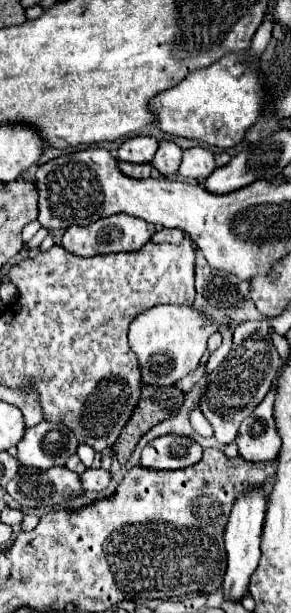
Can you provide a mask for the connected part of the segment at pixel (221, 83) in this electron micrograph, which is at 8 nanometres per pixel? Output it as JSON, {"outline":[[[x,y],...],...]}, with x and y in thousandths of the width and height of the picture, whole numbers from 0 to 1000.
{"outline":[[[852,85],[777,88],[770,95],[756,95],[756,101],[735,101],[715,111],[687,111],[687,114],[667,114],[660,121],[646,121],[646,127],[632,127],[632,134],[619,134],[605,144],[584,144],[564,153],[543,153],[515,170],[543,183],[550,209],[577,219],[674,225],[680,232],[749,238],[770,245],[825,235],[838,225],[838,215],[887,196],[893,179],[900,179],[900,160],[907,160],[907,150],[893,144],[887,127],[880,127],[880,108],[873,108],[873,117],[852,117],[832,108],[845,88]]]}

